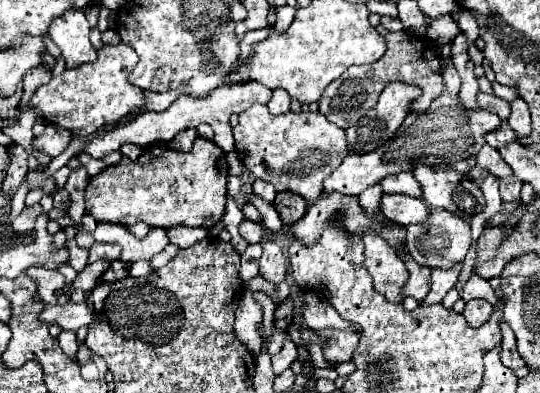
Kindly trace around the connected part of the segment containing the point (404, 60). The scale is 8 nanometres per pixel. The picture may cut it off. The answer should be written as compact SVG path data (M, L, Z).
M389 32L385 36L387 40L387 52L383 54L381 60L372 64L351 66L347 72L343 72L341 78L333 80L323 96L319 98L319 112L331 122L337 124L339 128L351 128L359 118L365 116L369 108L377 104L379 94L383 92L385 84L391 80L403 80L407 84L419 86L423 90L423 96L415 102L415 110L423 112L445 88L443 88L443 78L441 78L441 58L437 56L435 44L431 40L415 40L411 32Z

